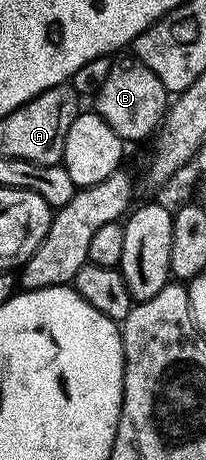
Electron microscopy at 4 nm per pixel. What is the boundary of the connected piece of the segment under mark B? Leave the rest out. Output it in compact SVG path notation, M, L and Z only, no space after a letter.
M131 55L119 57L115 58L117 61L109 67L104 82L101 85L99 82L95 90L94 109L102 119L106 119L106 123L110 123L110 127L120 136L121 141L131 143L131 141L146 140L147 142L159 129L164 114L170 108L170 94L162 79L158 79L158 75L154 75L154 71L146 67L146 63Z

